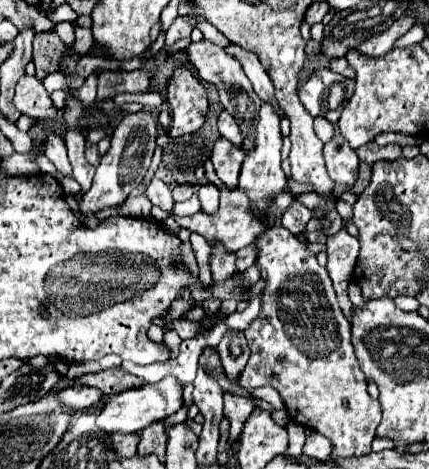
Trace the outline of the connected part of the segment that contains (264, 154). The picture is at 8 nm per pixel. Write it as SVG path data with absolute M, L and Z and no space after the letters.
M263 102L259 110L259 122L257 122L257 136L255 136L255 150L245 156L241 176L239 176L239 188L247 192L247 196L255 202L255 212L261 214L267 208L267 202L273 194L285 190L287 176L281 170L281 132L279 132L279 114L275 108L267 102Z

